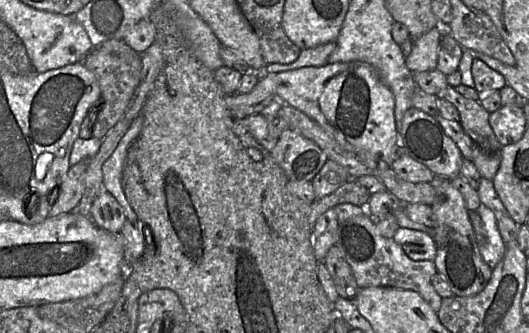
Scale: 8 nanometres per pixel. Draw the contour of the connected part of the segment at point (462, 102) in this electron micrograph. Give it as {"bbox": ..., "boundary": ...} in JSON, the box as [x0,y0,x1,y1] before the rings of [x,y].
{"bbox":[437,85,502,151],"boundary":[[[448,85],[437,97],[452,103],[460,115],[460,124],[464,132],[484,151],[498,151],[502,145],[496,138],[489,123],[490,113],[479,100],[467,98]]]}

